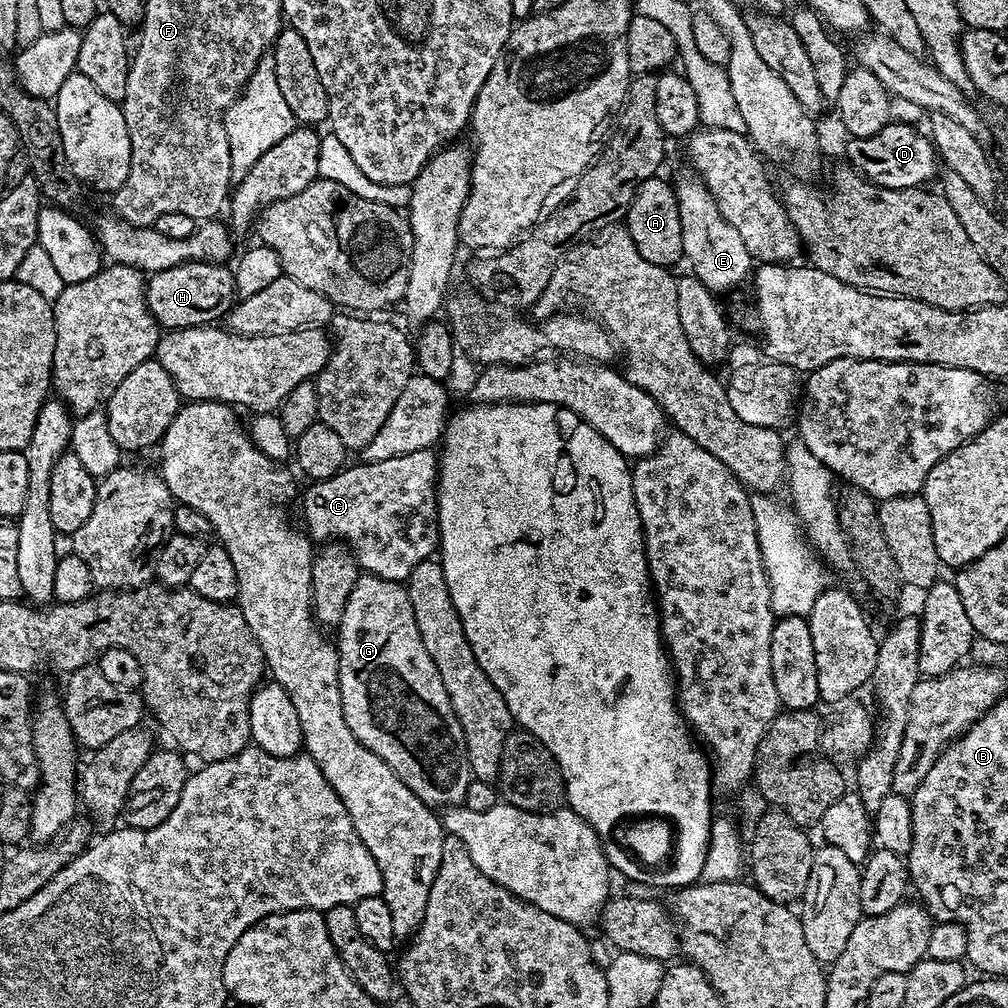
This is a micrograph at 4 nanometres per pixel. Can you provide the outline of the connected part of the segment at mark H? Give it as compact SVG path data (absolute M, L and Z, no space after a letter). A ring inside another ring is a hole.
M184 261L168 270L151 273L147 279L147 306L163 329L188 329L215 323L235 303L235 273L224 264Z

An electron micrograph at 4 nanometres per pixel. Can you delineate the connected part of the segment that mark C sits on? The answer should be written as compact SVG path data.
M423 448L422 450L414 450L410 454L402 454L398 458L386 458L382 462L359 462L360 464L356 464L351 468L351 466L345 466L340 469L340 472L338 474L334 474L330 478L326 478L325 480L318 480L312 483L309 483L307 486L308 489L303 489L302 492L302 500L304 496L304 524L303 527L306 529L309 537L313 541L316 542L343 542L348 545L349 548L351 548L352 553L356 555L356 562L360 565L361 569L365 573L377 576L378 578L386 578L387 580L398 580L401 582L407 581L408 575L412 573L414 570L414 566L418 566L418 562L422 562L423 560L429 559L437 551L439 542L440 542L440 527L438 526L438 514L436 513L436 481L438 479L438 456L435 451L433 451L432 448Z

